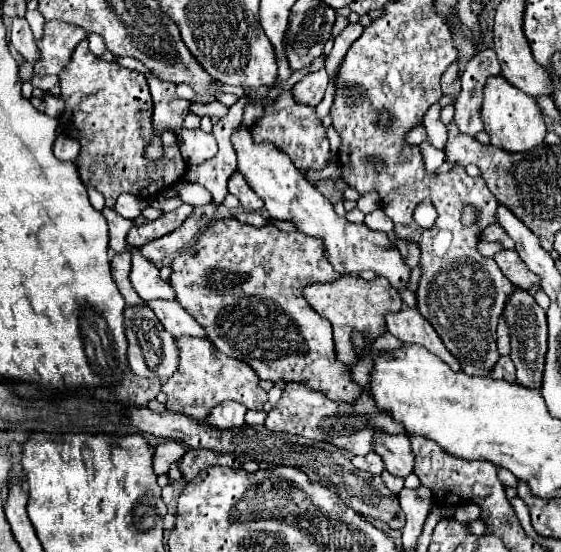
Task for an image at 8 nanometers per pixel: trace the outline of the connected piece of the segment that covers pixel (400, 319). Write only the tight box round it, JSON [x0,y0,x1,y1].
[386,307,460,371]

